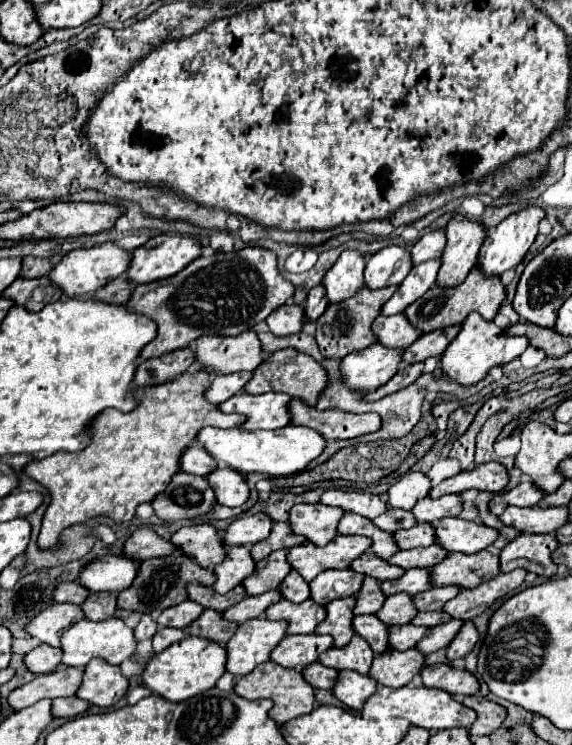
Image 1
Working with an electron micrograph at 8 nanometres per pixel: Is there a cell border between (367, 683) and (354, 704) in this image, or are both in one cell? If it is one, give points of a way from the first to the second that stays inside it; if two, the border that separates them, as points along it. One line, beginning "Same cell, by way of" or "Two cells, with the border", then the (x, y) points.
Same cell, by way of (359, 683)

